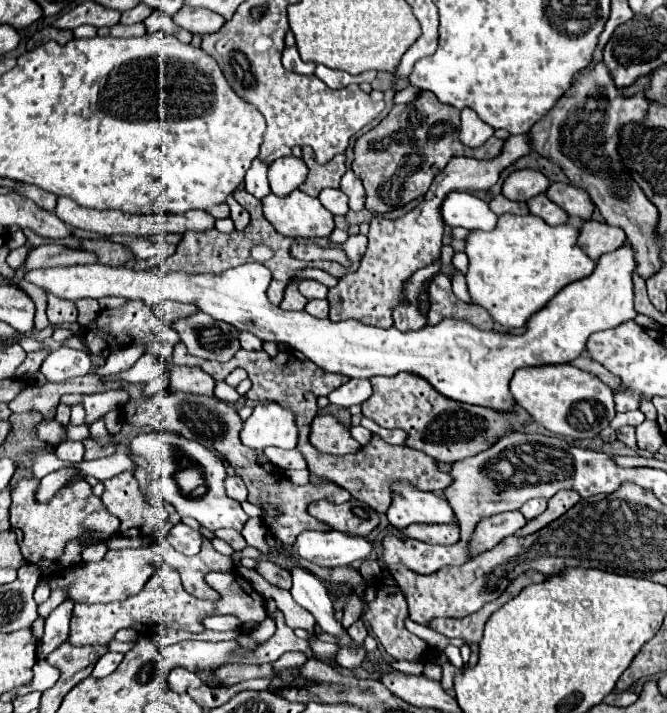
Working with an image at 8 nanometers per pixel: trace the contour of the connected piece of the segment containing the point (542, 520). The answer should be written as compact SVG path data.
M558 491L554 497L548 499L548 509L542 515L538 515L536 519L528 521L526 527L522 527L522 531L518 531L516 535L518 537L526 537L526 535L532 535L532 533L540 531L542 527L550 525L554 519L558 519L560 515L564 515L578 501L580 501L580 495L578 493L574 493L574 491Z

